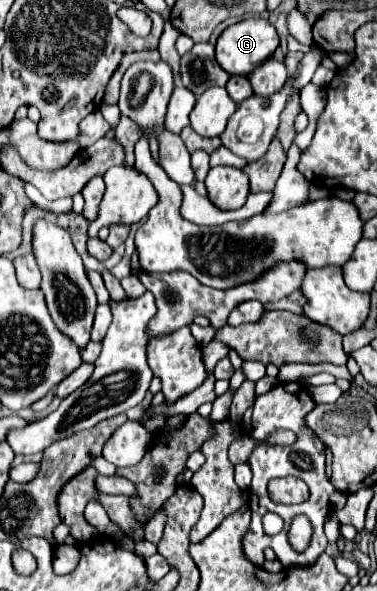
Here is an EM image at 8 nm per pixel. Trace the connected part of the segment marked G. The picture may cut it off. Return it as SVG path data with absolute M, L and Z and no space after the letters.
M247 18L241 20L233 26L229 26L217 40L215 46L215 58L219 62L219 66L229 72L229 74L251 74L259 64L263 64L265 60L269 60L273 56L273 52L279 46L279 36L275 32L275 26L269 20L261 20L261 18Z

